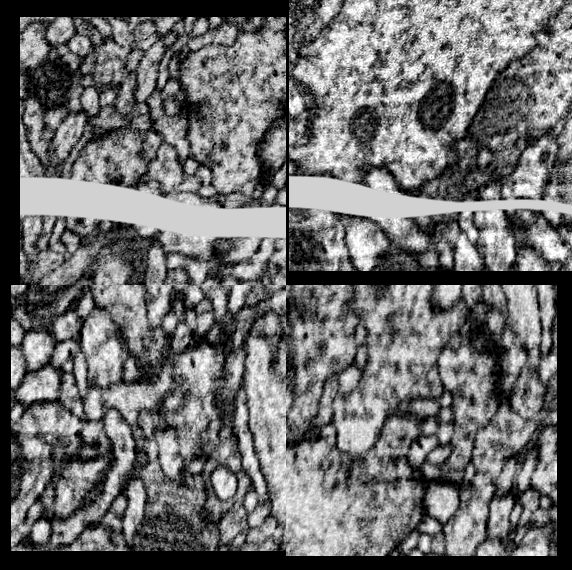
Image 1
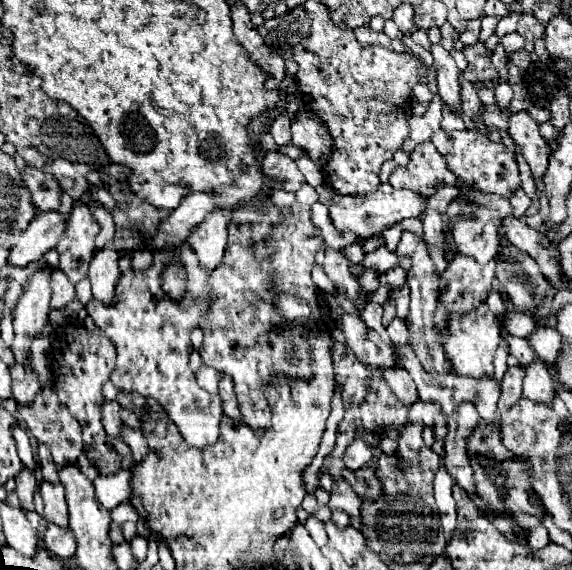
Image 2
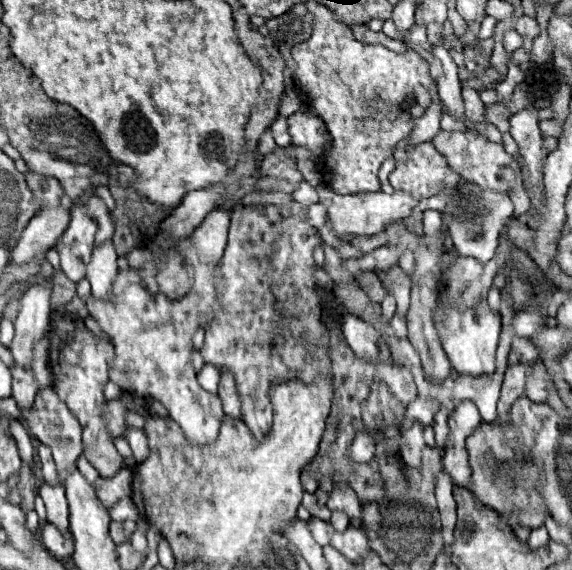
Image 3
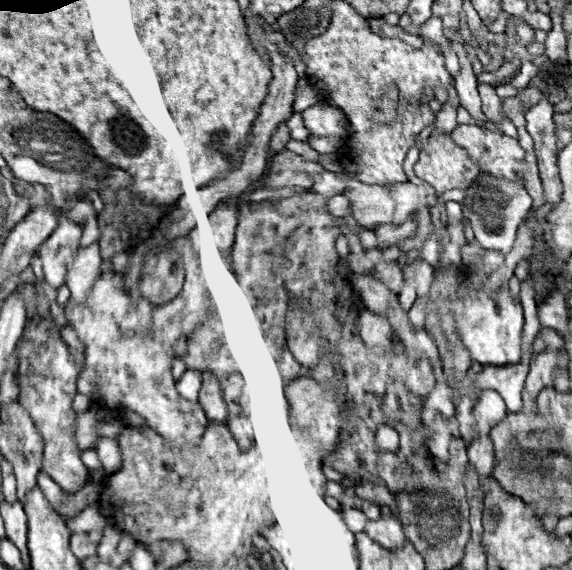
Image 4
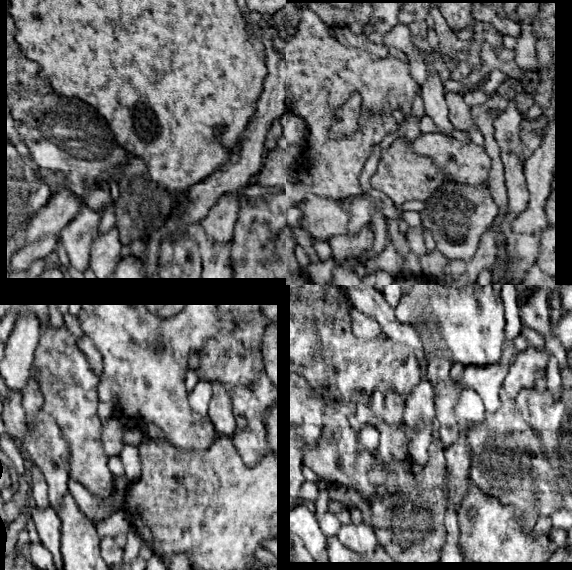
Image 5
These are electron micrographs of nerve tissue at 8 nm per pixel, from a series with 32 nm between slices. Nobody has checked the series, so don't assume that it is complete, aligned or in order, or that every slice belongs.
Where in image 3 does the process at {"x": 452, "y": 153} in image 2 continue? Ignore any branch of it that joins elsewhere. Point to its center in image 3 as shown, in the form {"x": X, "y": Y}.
{"x": 483, "y": 163}

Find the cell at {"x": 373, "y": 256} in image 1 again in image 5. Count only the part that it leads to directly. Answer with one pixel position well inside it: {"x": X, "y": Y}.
{"x": 221, "y": 219}

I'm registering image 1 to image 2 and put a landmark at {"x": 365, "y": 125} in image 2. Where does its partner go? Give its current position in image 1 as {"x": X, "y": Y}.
{"x": 227, "y": 126}

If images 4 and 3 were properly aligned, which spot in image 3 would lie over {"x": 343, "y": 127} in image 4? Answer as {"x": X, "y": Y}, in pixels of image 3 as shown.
{"x": 321, "y": 135}

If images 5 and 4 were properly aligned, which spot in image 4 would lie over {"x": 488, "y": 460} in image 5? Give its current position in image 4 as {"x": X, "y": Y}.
{"x": 510, "y": 458}

